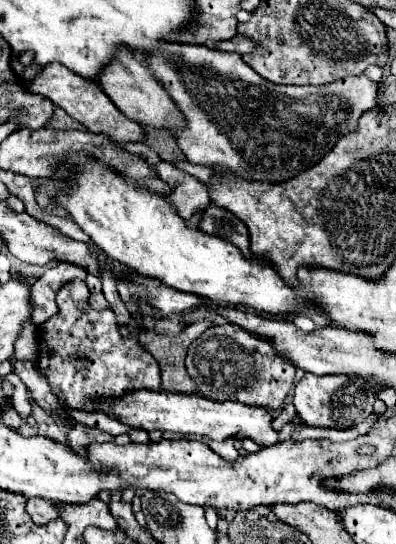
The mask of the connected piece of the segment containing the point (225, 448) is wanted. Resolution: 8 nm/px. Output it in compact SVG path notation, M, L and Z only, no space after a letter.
M226 439L224 443L208 441L208 447L210 447L210 449L212 449L216 455L220 455L220 457L224 457L224 459L238 459L238 451L234 449L232 439Z

